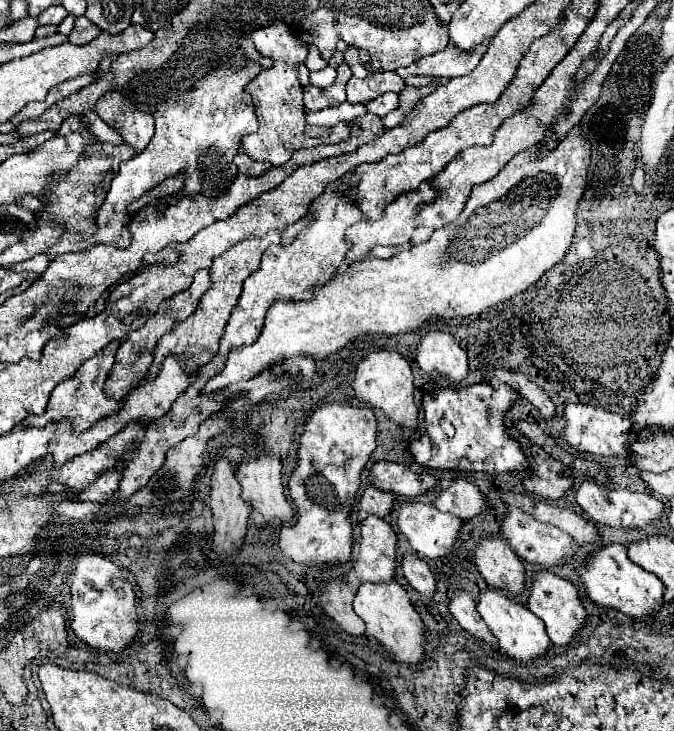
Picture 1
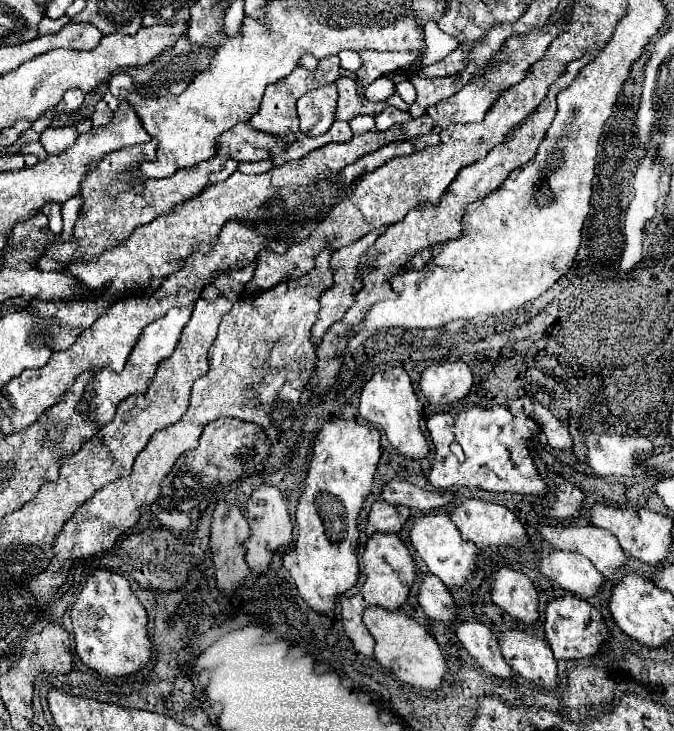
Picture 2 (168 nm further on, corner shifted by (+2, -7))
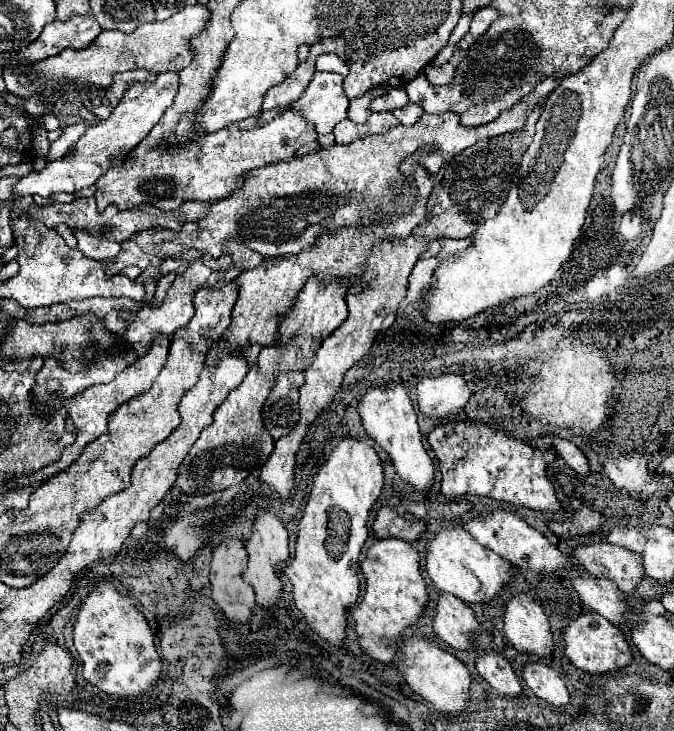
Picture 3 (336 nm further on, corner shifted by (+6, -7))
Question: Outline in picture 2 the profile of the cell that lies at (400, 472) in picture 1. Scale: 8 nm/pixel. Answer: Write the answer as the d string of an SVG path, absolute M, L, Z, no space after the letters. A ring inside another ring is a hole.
M388 482L382 490L382 500L392 506L408 506L424 510L438 510L454 500L452 492L428 492L408 482Z

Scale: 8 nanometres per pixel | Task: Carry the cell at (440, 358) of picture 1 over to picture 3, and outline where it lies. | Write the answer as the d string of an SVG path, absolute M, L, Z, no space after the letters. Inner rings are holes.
M458 374L422 378L416 388L420 412L436 420L458 414L470 398L470 388Z

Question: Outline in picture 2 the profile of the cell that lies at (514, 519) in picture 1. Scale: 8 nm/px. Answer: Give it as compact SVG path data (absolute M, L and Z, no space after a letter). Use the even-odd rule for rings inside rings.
M550 548L548 552L544 550L538 570L580 598L598 594L598 590L606 584L606 578L584 556L556 548Z

